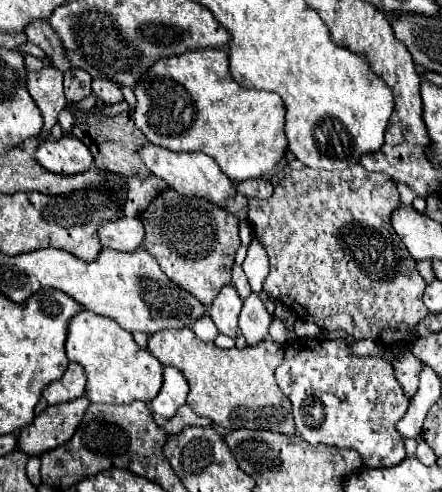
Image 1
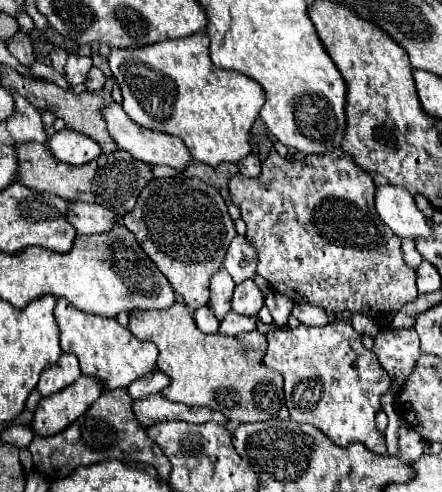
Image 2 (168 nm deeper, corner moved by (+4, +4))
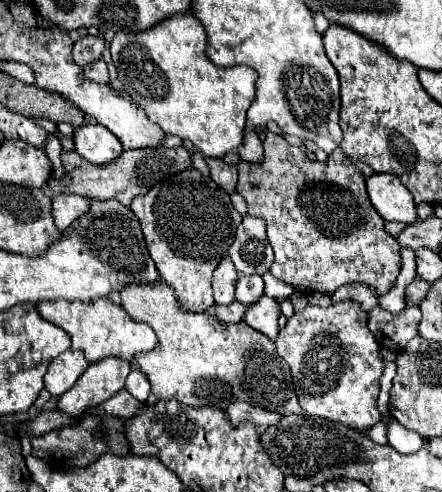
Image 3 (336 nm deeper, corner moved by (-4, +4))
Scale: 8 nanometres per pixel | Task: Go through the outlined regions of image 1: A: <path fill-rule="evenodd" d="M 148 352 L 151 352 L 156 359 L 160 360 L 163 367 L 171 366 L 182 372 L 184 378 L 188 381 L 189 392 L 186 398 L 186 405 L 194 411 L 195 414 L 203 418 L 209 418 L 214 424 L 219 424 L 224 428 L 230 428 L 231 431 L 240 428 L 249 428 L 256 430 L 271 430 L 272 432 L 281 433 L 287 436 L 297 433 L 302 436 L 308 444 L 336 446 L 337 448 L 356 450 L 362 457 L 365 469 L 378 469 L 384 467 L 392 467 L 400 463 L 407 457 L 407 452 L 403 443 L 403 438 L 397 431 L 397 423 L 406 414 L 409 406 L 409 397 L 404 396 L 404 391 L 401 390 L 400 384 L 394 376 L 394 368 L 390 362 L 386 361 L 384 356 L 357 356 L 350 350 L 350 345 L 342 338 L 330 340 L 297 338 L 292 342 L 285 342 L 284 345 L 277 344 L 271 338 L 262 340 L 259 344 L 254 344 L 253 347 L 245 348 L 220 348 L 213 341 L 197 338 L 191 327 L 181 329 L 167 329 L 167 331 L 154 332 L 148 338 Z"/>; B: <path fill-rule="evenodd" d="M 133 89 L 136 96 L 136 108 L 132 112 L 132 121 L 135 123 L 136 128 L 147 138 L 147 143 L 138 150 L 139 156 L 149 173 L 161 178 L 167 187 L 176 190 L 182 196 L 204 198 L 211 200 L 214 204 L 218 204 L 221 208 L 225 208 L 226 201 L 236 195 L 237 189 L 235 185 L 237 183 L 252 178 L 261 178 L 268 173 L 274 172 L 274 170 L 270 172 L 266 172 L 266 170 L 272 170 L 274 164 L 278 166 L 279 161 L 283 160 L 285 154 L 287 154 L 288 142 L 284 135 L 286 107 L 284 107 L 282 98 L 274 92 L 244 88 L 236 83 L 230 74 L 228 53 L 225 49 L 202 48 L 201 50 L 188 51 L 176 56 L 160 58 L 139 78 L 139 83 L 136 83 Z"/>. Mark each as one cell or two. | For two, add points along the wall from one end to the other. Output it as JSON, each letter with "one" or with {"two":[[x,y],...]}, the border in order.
{"A":{"two":[[283,345],[283,355],[275,367],[274,377],[289,400],[297,432]]},"B":{"two":[[147,141],[173,151],[199,151],[206,153],[219,169],[236,183]]}}

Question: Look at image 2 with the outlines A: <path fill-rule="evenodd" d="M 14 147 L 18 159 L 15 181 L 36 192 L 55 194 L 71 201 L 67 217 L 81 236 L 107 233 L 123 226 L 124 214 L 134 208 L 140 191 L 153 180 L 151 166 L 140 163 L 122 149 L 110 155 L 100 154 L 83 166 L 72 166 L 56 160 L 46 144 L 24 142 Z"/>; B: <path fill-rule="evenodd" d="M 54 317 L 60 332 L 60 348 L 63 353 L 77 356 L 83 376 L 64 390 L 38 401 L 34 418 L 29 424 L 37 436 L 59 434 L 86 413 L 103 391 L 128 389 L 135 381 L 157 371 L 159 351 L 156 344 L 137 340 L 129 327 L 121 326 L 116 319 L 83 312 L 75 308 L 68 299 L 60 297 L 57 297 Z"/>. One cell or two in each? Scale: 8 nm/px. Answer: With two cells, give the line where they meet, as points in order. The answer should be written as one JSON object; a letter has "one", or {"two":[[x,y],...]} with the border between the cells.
{"A":{"two":[[71,201],[97,202],[113,209],[122,216]]},"B":{"two":[[83,376],[88,375],[94,378],[101,385],[102,391]]}}

